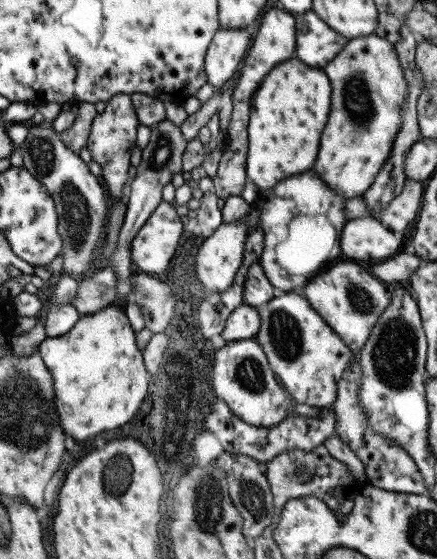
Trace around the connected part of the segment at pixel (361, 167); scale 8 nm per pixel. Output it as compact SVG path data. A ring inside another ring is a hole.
M374 33L348 40L324 72L332 86L330 114L312 170L344 199L356 198L372 184L392 148L407 86L392 45Z

